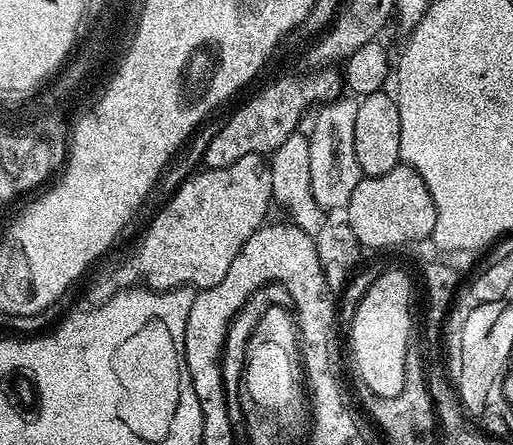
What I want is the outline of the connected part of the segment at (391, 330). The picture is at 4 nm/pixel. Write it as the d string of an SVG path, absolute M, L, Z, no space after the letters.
M387 271L368 285L351 319L354 374L365 381L377 397L397 397L405 385L406 351L412 342L411 279L403 271Z

